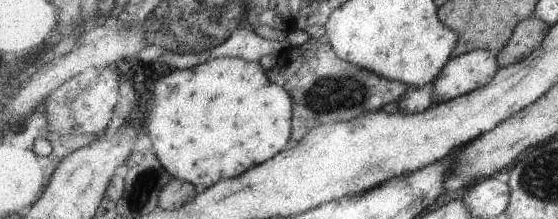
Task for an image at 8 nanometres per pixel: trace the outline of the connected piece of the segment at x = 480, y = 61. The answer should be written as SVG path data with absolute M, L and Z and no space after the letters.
M475 49L452 57L433 82L435 103L447 102L489 84L501 67L497 52Z

